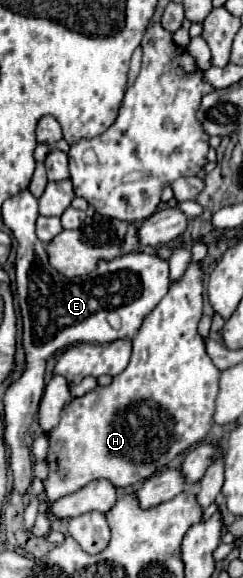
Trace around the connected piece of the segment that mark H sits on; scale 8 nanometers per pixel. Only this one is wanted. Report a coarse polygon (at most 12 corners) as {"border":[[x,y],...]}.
{"border":[[191,261],[127,369],[47,433],[49,501],[143,483],[213,425]]}

